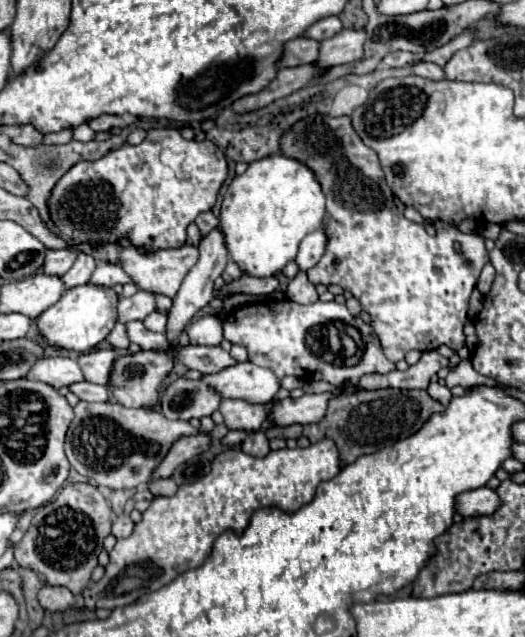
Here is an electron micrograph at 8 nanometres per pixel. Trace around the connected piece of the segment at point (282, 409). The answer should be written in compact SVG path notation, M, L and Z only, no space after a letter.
M304 394L302 398L286 398L280 402L274 402L272 410L272 422L276 426L290 426L290 424L312 424L322 420L326 416L328 402L334 394Z

